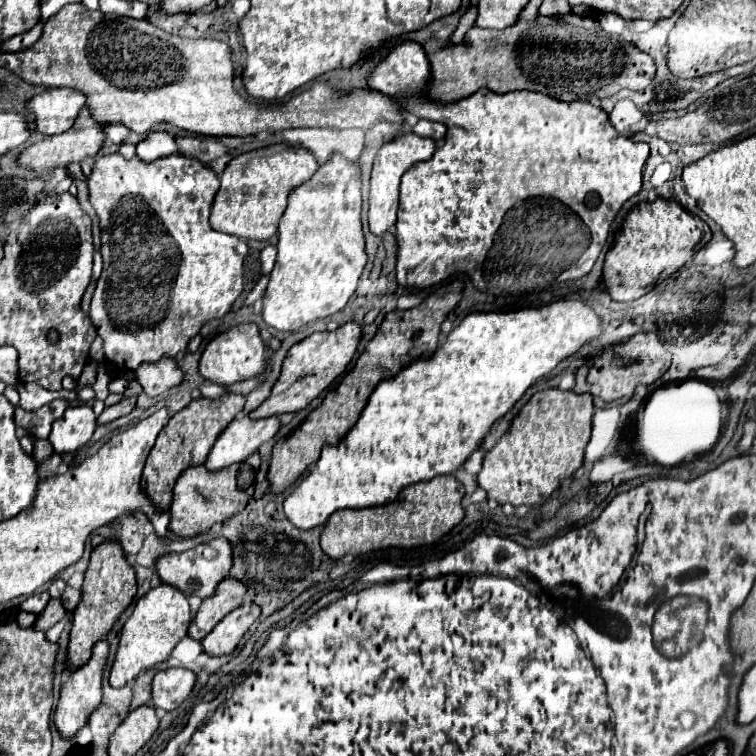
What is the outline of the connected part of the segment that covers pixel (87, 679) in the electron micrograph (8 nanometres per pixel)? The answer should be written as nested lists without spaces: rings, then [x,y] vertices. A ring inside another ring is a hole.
[[[103,638],[93,646],[89,662],[83,664],[81,668],[77,668],[75,672],[71,672],[69,680],[63,684],[59,704],[55,708],[55,726],[63,738],[67,738],[67,740],[73,738],[87,724],[91,712],[99,706],[99,702],[101,702],[101,680],[103,680],[103,670],[107,666],[107,658],[109,658],[109,642],[107,642],[107,638]]]

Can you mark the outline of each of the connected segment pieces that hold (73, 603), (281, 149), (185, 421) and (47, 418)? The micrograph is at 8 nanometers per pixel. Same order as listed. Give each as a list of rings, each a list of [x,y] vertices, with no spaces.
[[[67,586],[67,588],[65,588],[65,592],[63,592],[63,596],[61,596],[61,600],[63,600],[63,604],[65,604],[67,612],[73,612],[73,610],[77,608],[79,600],[81,600],[81,590]]]
[[[275,144],[235,156],[221,174],[221,188],[211,208],[211,228],[245,240],[271,240],[277,234],[281,212],[293,188],[311,180],[319,168],[315,156],[305,148]]]
[[[227,394],[219,400],[199,398],[199,400],[193,400],[181,412],[177,412],[165,424],[165,428],[157,436],[153,450],[149,452],[149,458],[147,458],[145,470],[143,470],[143,480],[141,480],[145,496],[153,502],[153,506],[157,510],[167,512],[171,508],[171,490],[173,490],[173,484],[179,478],[179,474],[189,466],[205,464],[205,460],[207,460],[205,456],[209,456],[213,442],[243,410],[243,404],[245,404],[245,396],[237,396],[237,394]]]
[[[53,400],[51,404],[39,408],[39,410],[35,410],[35,412],[25,412],[23,408],[17,406],[17,408],[15,408],[15,424],[17,424],[17,426],[25,424],[25,428],[33,428],[33,433],[37,438],[46,439],[51,431],[51,424],[65,412],[65,408],[67,408],[67,402],[65,402],[65,400]]]

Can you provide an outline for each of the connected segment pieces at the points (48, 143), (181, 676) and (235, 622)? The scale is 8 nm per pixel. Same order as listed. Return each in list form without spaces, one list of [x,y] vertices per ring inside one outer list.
[[[83,108],[77,116],[77,122],[73,124],[73,128],[69,128],[67,132],[63,132],[59,136],[47,136],[47,138],[27,146],[19,156],[19,164],[23,168],[33,168],[35,172],[43,172],[43,170],[57,168],[57,166],[65,168],[71,162],[81,162],[85,156],[97,156],[97,152],[103,148],[103,142],[105,142],[103,128],[105,128],[105,124],[97,122],[89,108]]]
[[[167,668],[153,678],[153,702],[159,710],[175,710],[195,688],[197,674],[185,668]]]
[[[245,602],[241,608],[225,616],[213,630],[201,640],[203,652],[209,656],[233,654],[253,622],[261,616],[261,608],[255,602]]]

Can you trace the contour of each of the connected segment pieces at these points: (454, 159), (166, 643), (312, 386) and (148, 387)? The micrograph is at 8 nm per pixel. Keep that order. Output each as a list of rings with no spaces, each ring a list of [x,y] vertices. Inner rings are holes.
[[[403,42],[399,44],[375,70],[373,76],[369,80],[371,88],[391,96],[395,102],[401,104],[401,108],[409,114],[415,114],[417,118],[427,119],[435,122],[445,122],[447,124],[447,136],[443,140],[443,144],[435,150],[435,154],[429,160],[417,162],[415,166],[411,166],[401,180],[401,204],[399,204],[399,212],[397,212],[397,280],[401,286],[405,288],[431,288],[435,284],[439,284],[441,280],[465,272],[471,276],[471,282],[475,288],[479,288],[481,292],[493,294],[493,296],[521,296],[521,294],[533,294],[537,290],[541,290],[541,286],[545,284],[553,284],[553,282],[565,282],[565,280],[577,280],[581,276],[585,276],[603,244],[607,242],[609,236],[609,228],[617,216],[617,212],[623,208],[623,204],[635,196],[641,190],[641,170],[645,160],[649,158],[649,146],[647,144],[637,144],[633,140],[623,138],[621,134],[617,134],[617,130],[611,126],[607,114],[593,106],[591,102],[583,102],[583,100],[575,100],[575,102],[559,102],[547,94],[539,94],[539,92],[509,92],[509,94],[497,94],[491,92],[489,88],[481,88],[475,94],[461,98],[457,102],[435,102],[431,100],[431,96],[427,94],[427,88],[431,84],[431,64],[429,58],[423,50],[421,44],[417,42]]]
[[[167,584],[151,588],[143,598],[137,600],[133,614],[129,616],[129,620],[121,630],[117,656],[109,676],[111,686],[123,688],[131,680],[135,680],[143,670],[149,670],[165,662],[173,652],[173,648],[177,646],[177,642],[187,634],[189,624],[191,624],[191,608],[183,592],[177,592],[177,588]]]
[[[349,320],[349,322],[341,324],[335,332],[315,332],[315,334],[307,336],[305,340],[301,340],[299,344],[291,346],[291,350],[283,362],[279,382],[275,384],[271,396],[249,416],[251,418],[267,418],[267,416],[283,414],[283,412],[303,410],[329,384],[333,384],[333,380],[337,380],[347,370],[351,358],[357,352],[361,336],[363,336],[363,328],[357,322]]]
[[[159,360],[157,364],[141,364],[135,372],[137,382],[143,386],[147,396],[161,396],[163,392],[179,386],[183,382],[183,372],[175,360]]]

